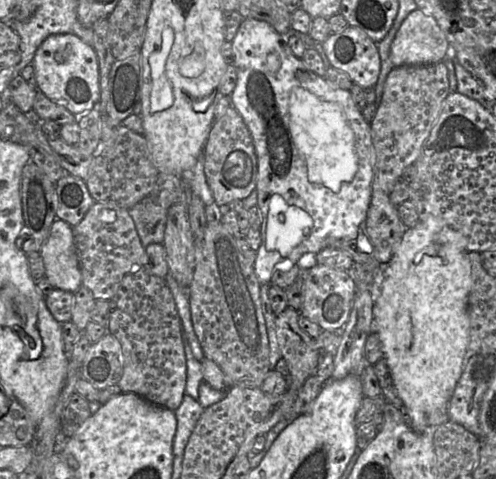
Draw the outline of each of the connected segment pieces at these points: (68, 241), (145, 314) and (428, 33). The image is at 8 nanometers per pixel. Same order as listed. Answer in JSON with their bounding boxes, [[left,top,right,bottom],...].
[[40,219,81,293],[107,267,187,411],[390,8,451,67]]

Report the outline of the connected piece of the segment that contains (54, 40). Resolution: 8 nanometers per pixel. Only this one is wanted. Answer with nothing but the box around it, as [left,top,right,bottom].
[32,34,100,117]

